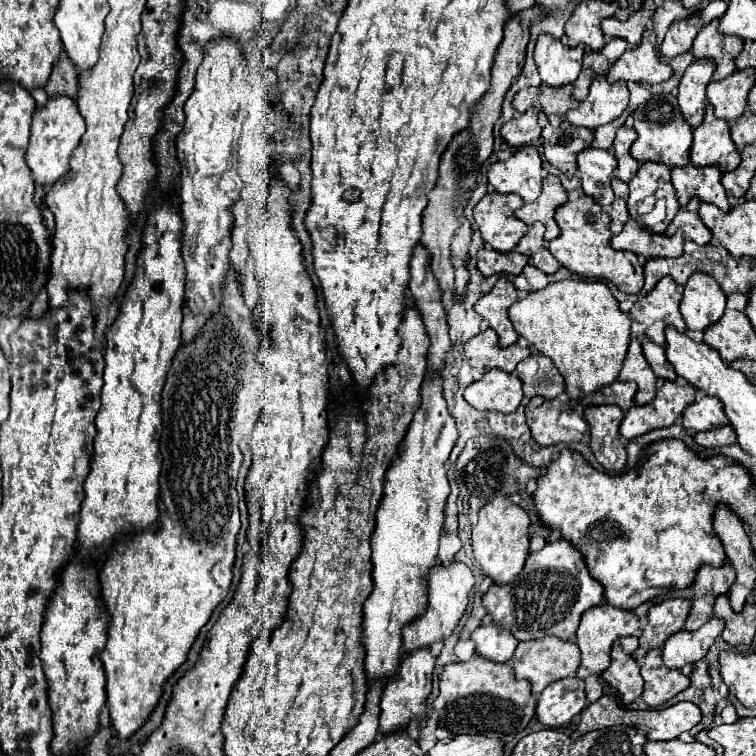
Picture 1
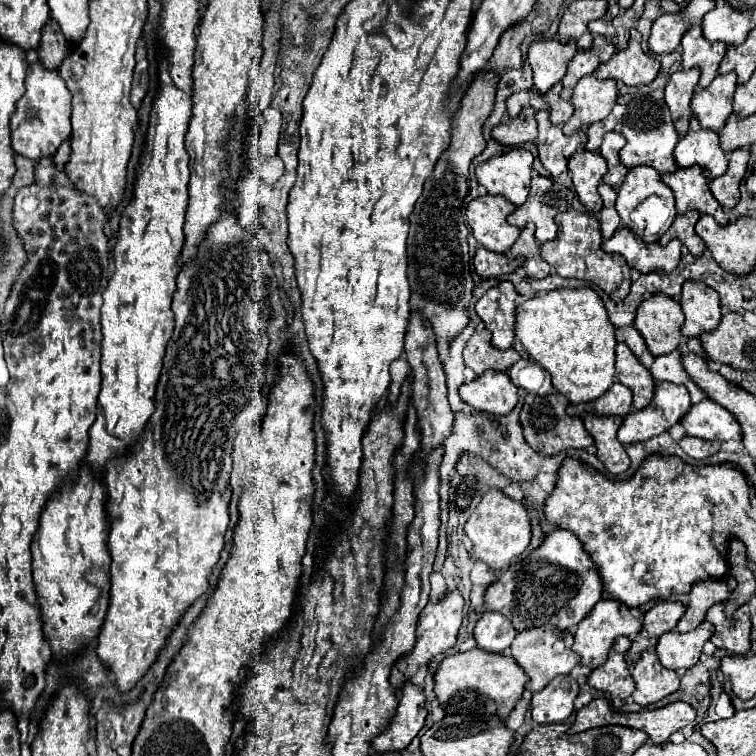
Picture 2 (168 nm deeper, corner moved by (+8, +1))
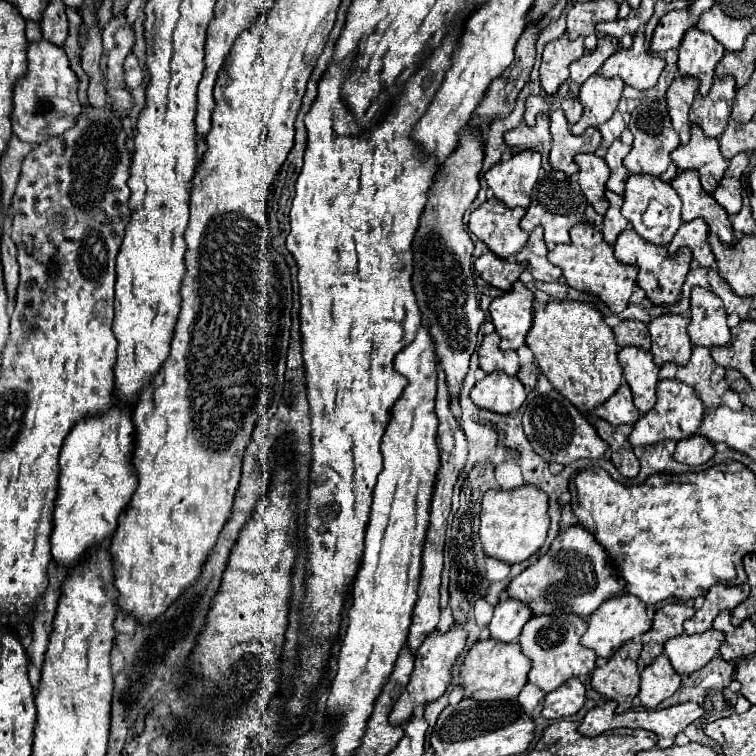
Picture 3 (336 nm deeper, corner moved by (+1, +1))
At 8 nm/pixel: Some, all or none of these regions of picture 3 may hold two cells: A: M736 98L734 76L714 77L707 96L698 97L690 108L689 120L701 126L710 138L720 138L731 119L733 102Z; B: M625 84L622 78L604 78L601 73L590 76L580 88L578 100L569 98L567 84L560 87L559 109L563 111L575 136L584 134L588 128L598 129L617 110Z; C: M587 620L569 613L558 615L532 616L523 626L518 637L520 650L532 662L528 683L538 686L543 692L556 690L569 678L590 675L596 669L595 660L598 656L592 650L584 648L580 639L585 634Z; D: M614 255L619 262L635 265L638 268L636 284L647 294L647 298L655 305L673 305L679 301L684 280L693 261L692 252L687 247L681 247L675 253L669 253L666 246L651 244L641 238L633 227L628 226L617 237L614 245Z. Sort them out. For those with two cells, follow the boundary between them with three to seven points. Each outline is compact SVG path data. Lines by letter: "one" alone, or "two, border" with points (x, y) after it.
A: one
B: two, border (579, 99), (582, 106), (580, 117), (570, 125)
C: one
D: one

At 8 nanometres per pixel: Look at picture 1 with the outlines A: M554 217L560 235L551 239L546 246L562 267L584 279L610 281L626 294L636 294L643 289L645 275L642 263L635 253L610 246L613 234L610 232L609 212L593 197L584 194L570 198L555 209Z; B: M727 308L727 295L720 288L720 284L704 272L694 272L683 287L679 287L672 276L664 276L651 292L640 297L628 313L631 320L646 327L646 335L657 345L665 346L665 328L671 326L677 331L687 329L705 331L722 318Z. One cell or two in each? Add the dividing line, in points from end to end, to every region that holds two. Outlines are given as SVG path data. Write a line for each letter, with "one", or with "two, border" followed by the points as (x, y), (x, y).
A: one
B: two, border (682, 287), (678, 308), (687, 328)

